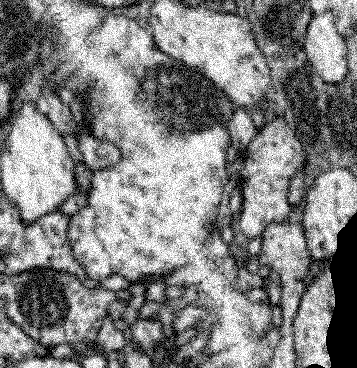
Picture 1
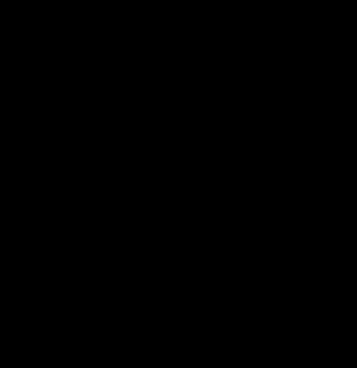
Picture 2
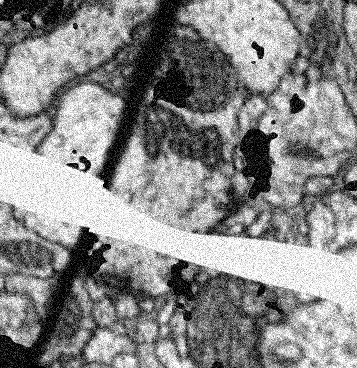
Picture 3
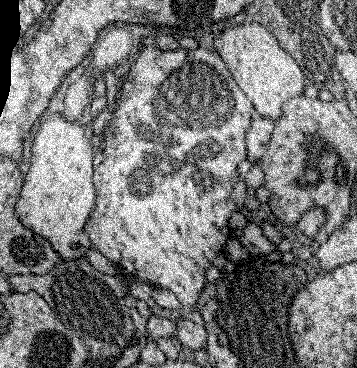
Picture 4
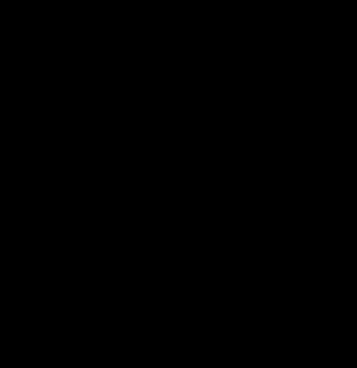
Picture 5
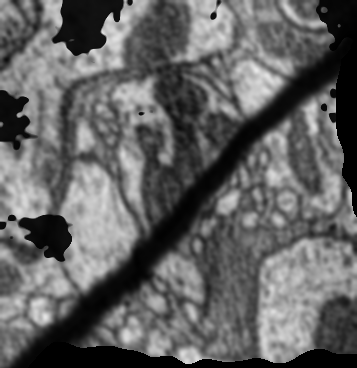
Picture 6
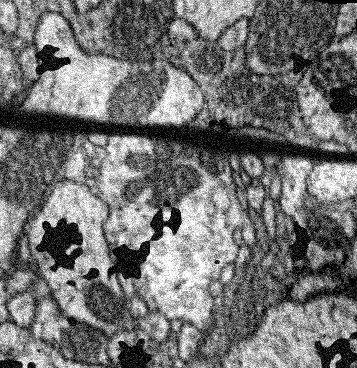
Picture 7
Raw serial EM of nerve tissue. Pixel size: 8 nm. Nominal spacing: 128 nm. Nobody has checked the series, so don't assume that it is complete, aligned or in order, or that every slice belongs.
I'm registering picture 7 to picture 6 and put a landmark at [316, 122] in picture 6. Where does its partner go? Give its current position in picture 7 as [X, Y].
[315, 171]

